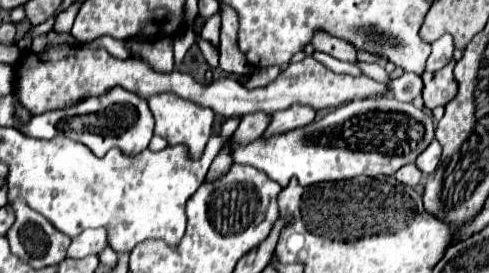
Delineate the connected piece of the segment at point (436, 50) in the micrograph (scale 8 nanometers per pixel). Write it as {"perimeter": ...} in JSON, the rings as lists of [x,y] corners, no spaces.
{"perimeter":[[[443,35],[441,39],[437,39],[433,43],[433,51],[427,59],[427,71],[437,71],[441,69],[443,65],[447,65],[451,59],[453,59],[453,51],[455,51],[455,43],[453,43],[453,37],[451,35]]]}

